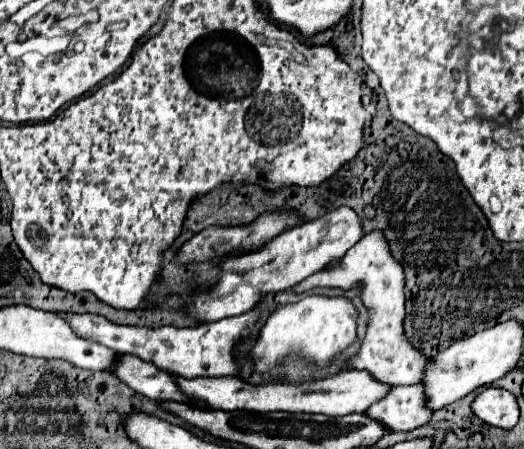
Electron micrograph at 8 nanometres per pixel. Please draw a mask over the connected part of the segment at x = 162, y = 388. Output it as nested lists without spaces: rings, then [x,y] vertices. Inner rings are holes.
[[[123,355],[123,361],[119,361],[119,369],[115,369],[115,375],[117,379],[121,379],[123,383],[127,383],[131,389],[135,389],[137,393],[153,399],[153,401],[187,401],[187,403],[193,403],[193,405],[199,405],[199,407],[205,407],[203,403],[195,403],[195,401],[189,401],[177,387],[175,379],[171,377],[169,371],[161,371],[157,369],[153,363],[147,363],[147,361],[141,361],[139,357],[131,357],[131,355]]]

